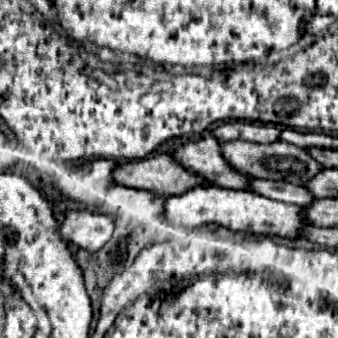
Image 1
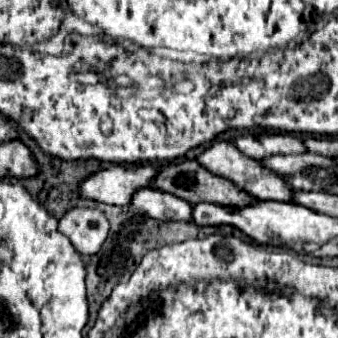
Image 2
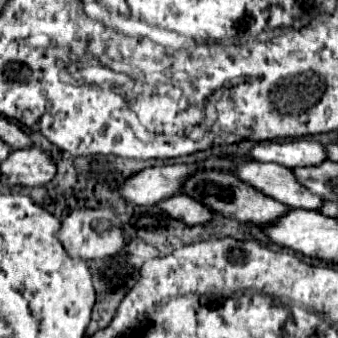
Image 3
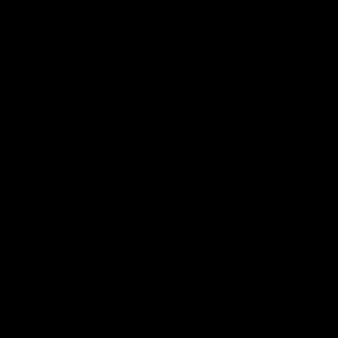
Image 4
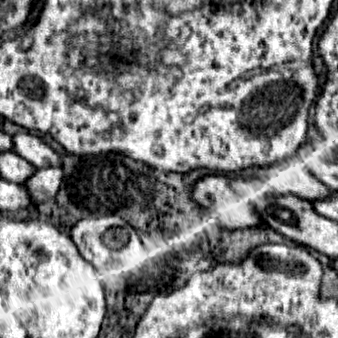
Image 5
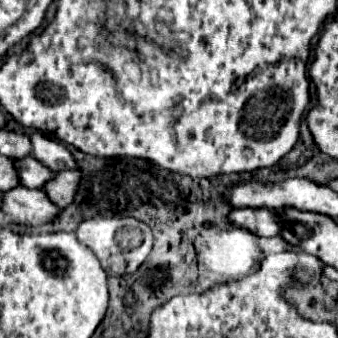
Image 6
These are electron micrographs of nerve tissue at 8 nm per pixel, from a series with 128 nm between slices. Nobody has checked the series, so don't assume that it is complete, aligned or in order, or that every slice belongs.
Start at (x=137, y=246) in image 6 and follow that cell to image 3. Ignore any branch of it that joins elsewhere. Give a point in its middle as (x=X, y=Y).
(x=89, y=234)

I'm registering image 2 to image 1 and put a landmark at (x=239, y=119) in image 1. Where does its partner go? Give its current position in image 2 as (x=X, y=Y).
(x=244, y=121)

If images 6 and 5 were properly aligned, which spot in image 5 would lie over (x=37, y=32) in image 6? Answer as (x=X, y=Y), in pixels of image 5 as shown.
(x=32, y=35)

